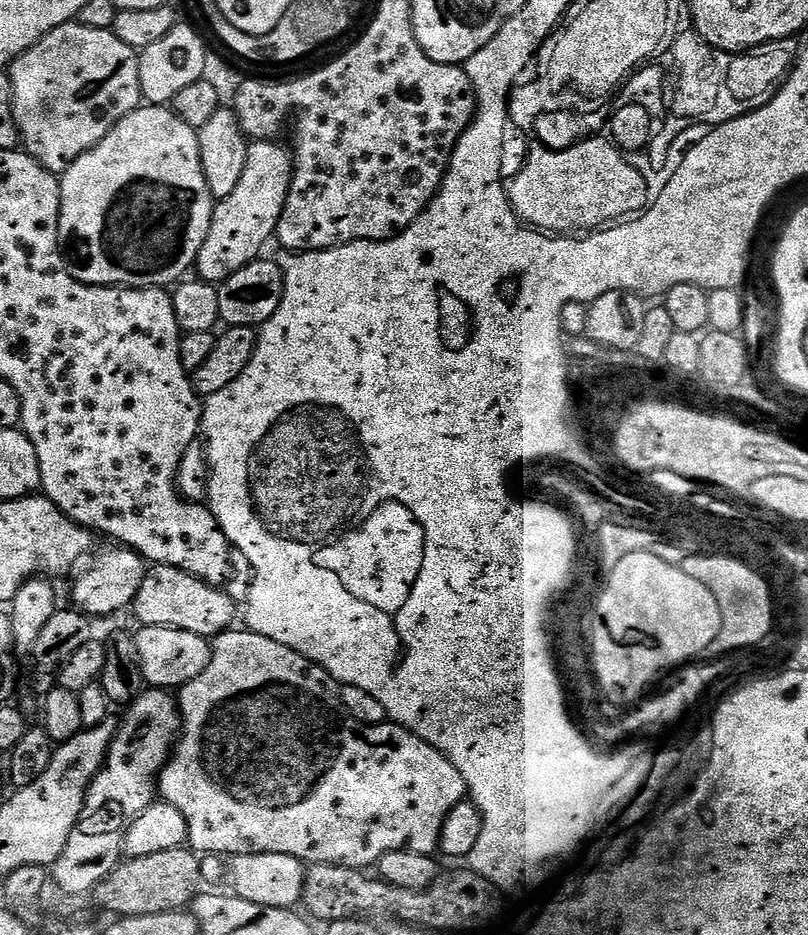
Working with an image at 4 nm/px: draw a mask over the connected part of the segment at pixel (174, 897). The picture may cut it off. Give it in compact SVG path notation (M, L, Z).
M188 848L158 851L156 854L136 856L118 864L102 883L92 891L92 898L111 915L145 916L179 911L187 907L201 883L199 855Z

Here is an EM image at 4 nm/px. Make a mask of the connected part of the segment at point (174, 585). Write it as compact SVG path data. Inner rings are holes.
M165 564L152 566L144 573L144 581L138 590L131 611L136 612L139 622L145 628L173 628L205 638L215 638L233 627L238 605L223 587L207 584L197 576L191 576L181 568Z

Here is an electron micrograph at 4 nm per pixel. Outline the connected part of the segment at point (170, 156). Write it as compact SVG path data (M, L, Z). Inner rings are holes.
M141 106L116 125L116 129L96 148L91 148L85 156L80 156L63 173L60 180L60 223L58 239L60 251L64 253L64 262L68 272L85 288L93 290L168 290L179 285L195 269L196 259L210 234L214 201L206 174L202 170L200 157L200 138L197 129L186 126L182 118L168 106Z

